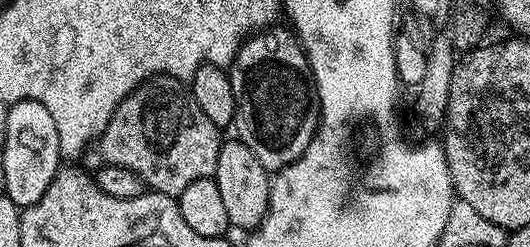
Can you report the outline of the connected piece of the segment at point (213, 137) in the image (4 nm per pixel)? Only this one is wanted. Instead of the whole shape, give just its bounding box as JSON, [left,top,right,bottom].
[98,74,222,196]

